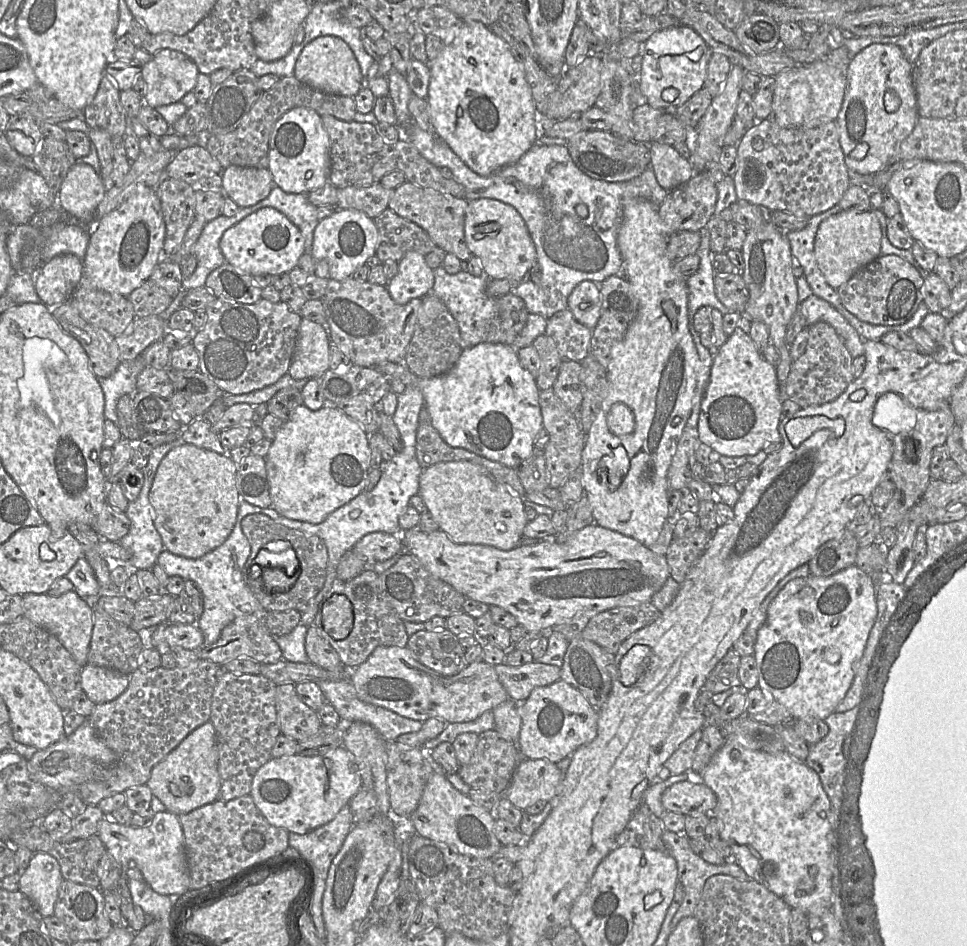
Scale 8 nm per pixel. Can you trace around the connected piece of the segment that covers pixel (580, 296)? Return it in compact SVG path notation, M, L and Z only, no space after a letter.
M592 281L580 282L568 296L567 306L577 321L593 329L601 315L600 289Z

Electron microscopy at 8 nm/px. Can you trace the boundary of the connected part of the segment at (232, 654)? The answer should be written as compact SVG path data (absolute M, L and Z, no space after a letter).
M294 609L283 612L268 611L263 617L257 617L253 614L238 616L223 628L215 643L202 646L198 651L199 659L223 664L236 658L250 658L263 665L275 664L282 660L282 651L276 642L276 638L289 634L301 623L300 620L301 613Z

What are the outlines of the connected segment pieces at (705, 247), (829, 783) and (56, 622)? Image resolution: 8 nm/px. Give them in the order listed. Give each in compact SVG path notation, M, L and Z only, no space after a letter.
M706 228L701 232L700 246L696 255L700 258L699 268L693 275L686 279L688 288L688 328L697 349L698 356L704 367L711 367L713 356L705 346L702 346L698 332L694 328L694 315L703 306L713 307L722 315L730 313L717 298L715 293L715 272L713 268L713 257L715 253L710 247L710 234Z
M857 706L845 712L832 712L824 720L824 722L827 724L829 728L827 735L819 742L809 746L809 753L806 760L804 761L811 769L813 769L818 774L822 786L831 802L830 824L831 830L834 831L834 838L837 827L838 813L841 804L844 767L846 763L852 727L857 712L858 712Z
M73 590L58 597L48 594L26 594L23 595L22 606L23 617L56 636L78 665L84 667L88 663L87 656L94 626L91 602L85 601Z

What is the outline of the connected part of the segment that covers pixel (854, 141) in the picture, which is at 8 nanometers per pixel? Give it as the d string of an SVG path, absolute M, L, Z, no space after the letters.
M882 43L866 47L848 64L846 93L836 121L845 164L849 169L849 178L850 172L874 175L882 170L915 128L919 114L912 79L913 67L898 46Z

